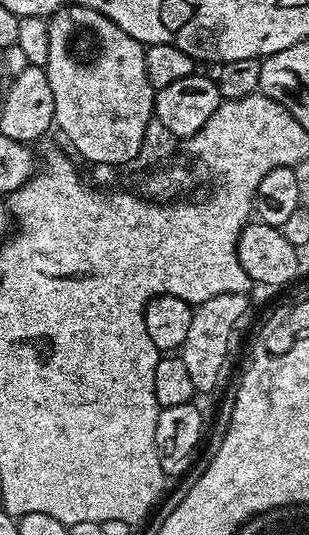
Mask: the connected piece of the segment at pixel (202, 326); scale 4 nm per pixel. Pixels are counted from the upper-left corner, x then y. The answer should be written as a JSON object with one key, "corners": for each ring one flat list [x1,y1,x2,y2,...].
{"corners":[[225,294,212,296,212,300,204,300,199,306,193,307,192,325,188,328,188,337,184,340,180,356,188,367,192,384,199,395,210,394,213,390,221,391,231,381,242,337,250,326,248,299,246,294]]}

